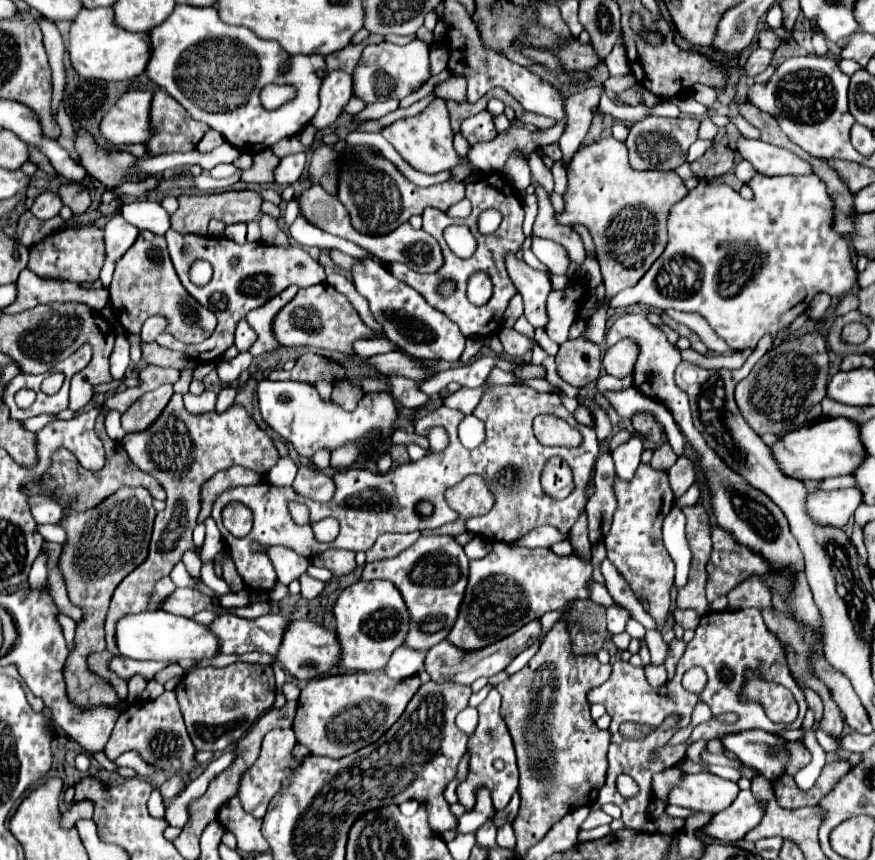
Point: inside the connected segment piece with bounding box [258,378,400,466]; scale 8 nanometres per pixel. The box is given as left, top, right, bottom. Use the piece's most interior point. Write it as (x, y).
(295, 410)

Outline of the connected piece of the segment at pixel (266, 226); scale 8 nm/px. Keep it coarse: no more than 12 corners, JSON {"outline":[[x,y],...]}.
{"outline":[[262,214],[262,238],[272,244],[290,246],[290,238],[278,220]]}

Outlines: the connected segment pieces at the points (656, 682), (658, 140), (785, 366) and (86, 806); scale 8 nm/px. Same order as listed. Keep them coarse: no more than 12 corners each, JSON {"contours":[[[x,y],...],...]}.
{"contours":[[[644,666],[646,678],[650,686],[658,688],[668,680],[666,668],[654,666]],[[692,116],[632,124],[634,170],[674,172],[698,140]],[[814,330],[768,350],[736,386],[756,434],[788,434],[826,396]],[[94,802],[72,804],[62,826],[72,828],[80,818],[92,818]]]}

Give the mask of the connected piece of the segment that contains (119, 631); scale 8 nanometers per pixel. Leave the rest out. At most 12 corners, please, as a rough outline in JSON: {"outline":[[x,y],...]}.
{"outline":[[166,610],[130,614],[118,650],[134,660],[212,660],[216,634]]}

